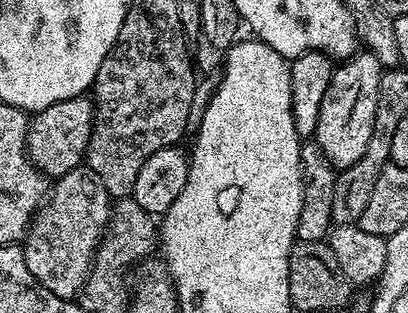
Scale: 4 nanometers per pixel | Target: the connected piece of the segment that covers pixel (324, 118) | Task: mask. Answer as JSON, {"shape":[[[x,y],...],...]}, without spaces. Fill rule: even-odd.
{"shape":[[[357,51],[351,60],[341,63],[333,71],[330,86],[326,86],[326,95],[322,97],[322,110],[318,114],[318,126],[314,143],[326,154],[332,167],[343,170],[354,166],[362,154],[366,154],[366,146],[370,146],[370,138],[374,130],[374,114],[378,110],[378,86],[382,75],[381,64],[372,52]]]}

